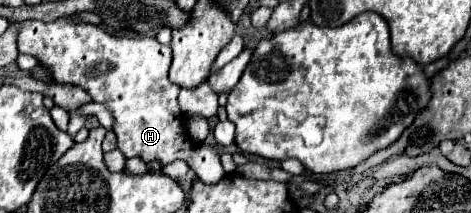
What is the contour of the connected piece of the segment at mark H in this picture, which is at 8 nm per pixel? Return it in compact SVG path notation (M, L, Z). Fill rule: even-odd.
M37 19L19 21L17 47L19 53L35 55L45 67L49 67L55 83L79 85L95 103L103 103L111 111L115 133L107 131L103 151L119 147L127 157L141 157L143 161L159 159L161 165L183 159L205 185L215 185L225 177L219 153L213 147L203 147L179 137L183 127L177 105L179 87L175 87L167 77L171 65L171 47L157 43L155 37L113 37L97 25L69 23L67 19L53 23L43 23ZM55 37L69 37L73 41L51 43Z

